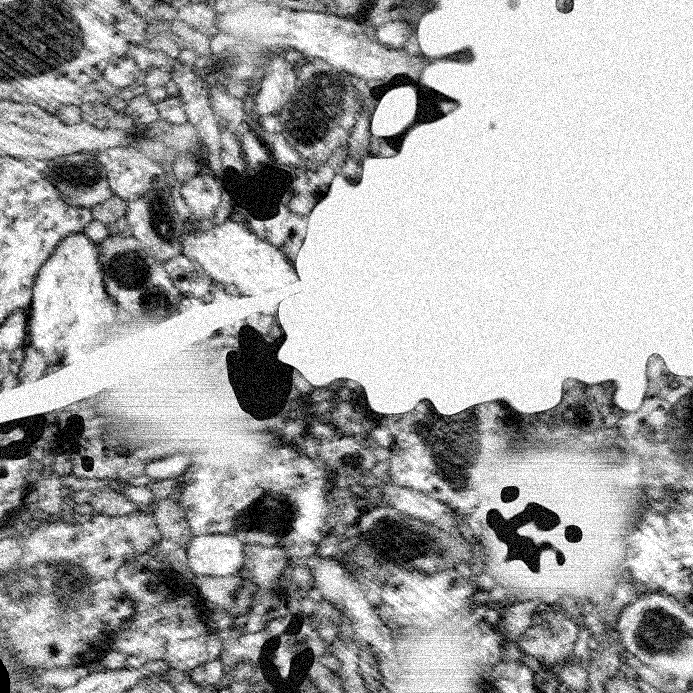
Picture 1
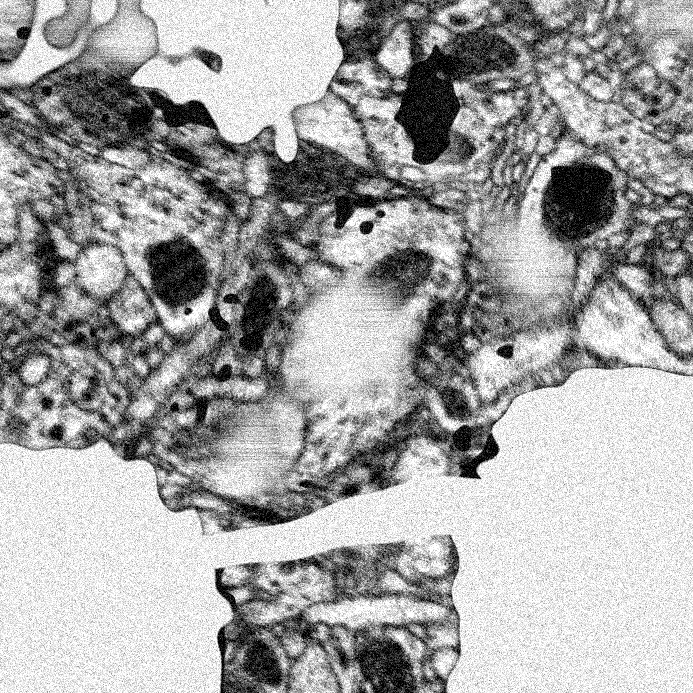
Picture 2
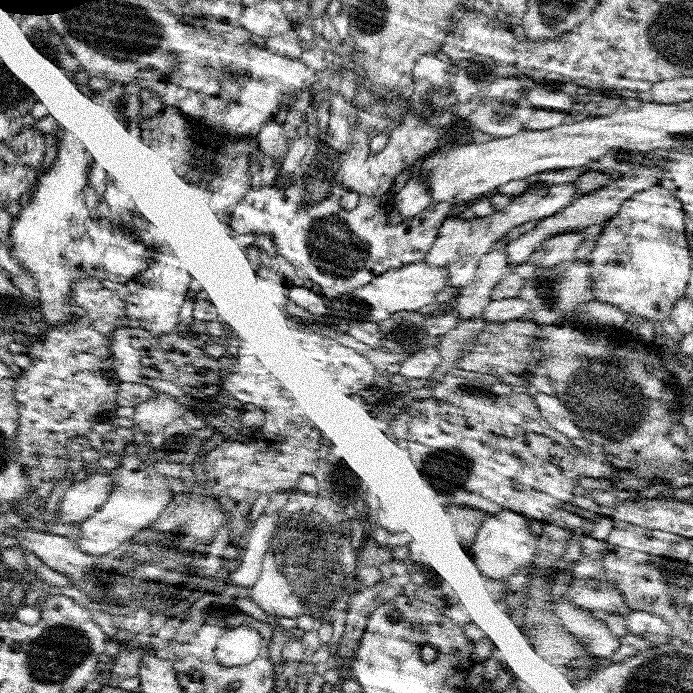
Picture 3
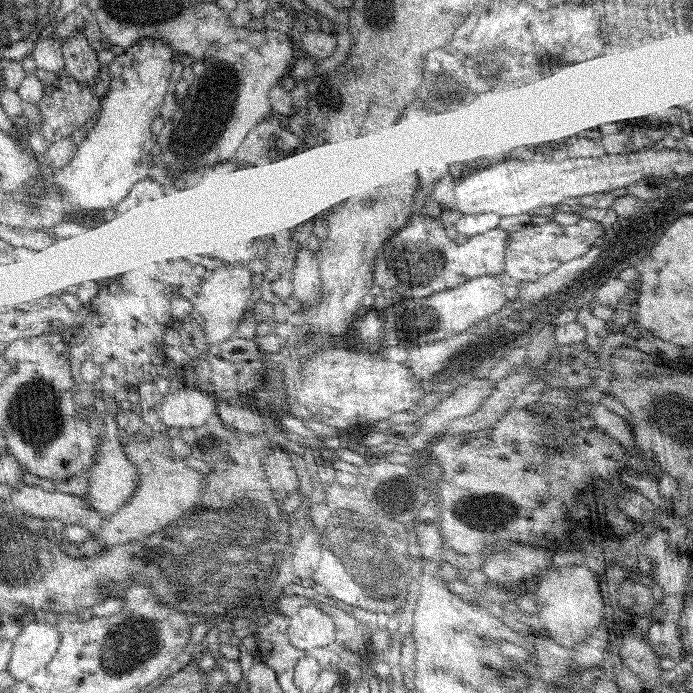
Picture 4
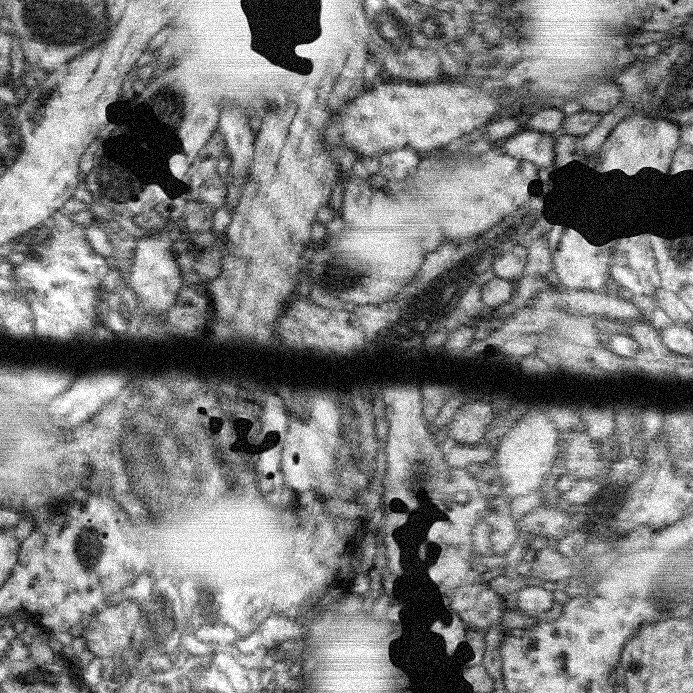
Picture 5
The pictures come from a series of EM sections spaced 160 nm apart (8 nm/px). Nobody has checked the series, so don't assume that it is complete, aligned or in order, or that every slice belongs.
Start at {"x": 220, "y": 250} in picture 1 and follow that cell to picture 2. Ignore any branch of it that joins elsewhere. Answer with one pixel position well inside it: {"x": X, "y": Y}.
{"x": 314, "y": 115}

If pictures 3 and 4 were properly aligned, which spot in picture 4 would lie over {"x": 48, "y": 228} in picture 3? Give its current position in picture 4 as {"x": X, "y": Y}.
{"x": 122, "y": 153}

